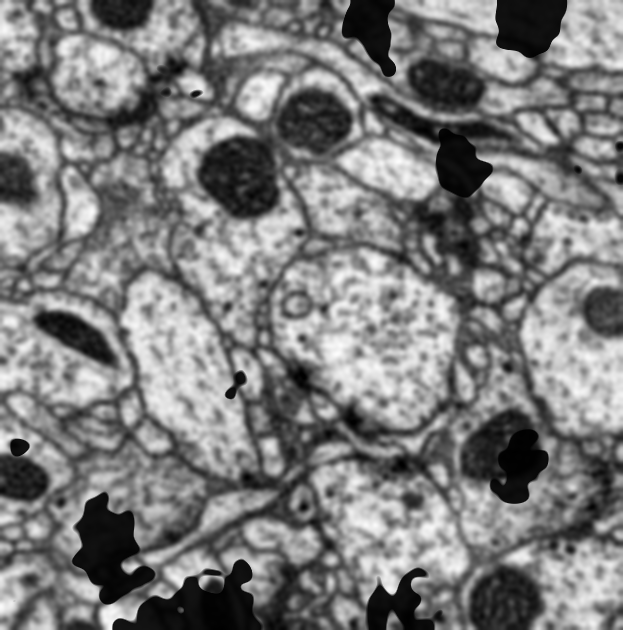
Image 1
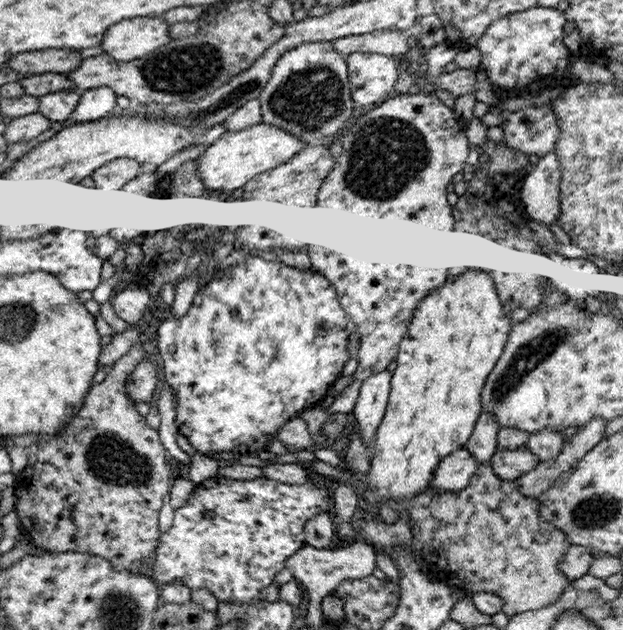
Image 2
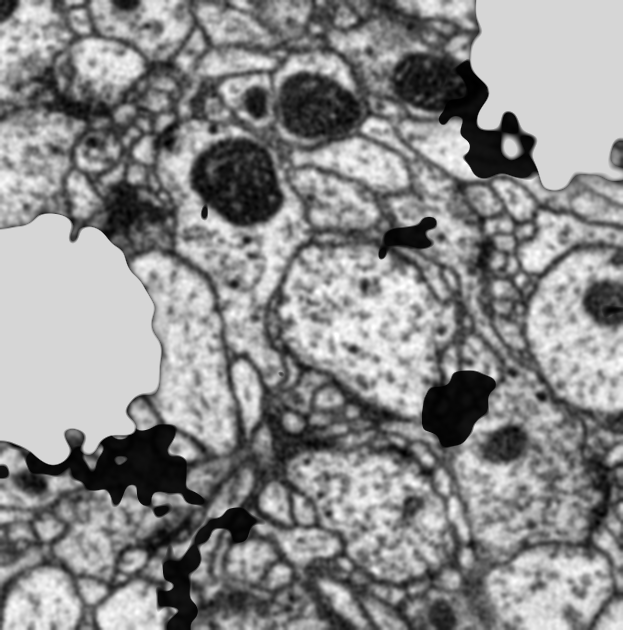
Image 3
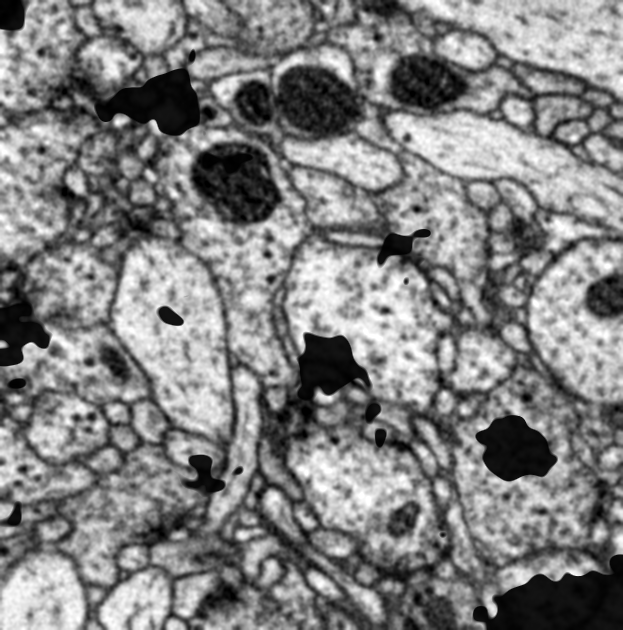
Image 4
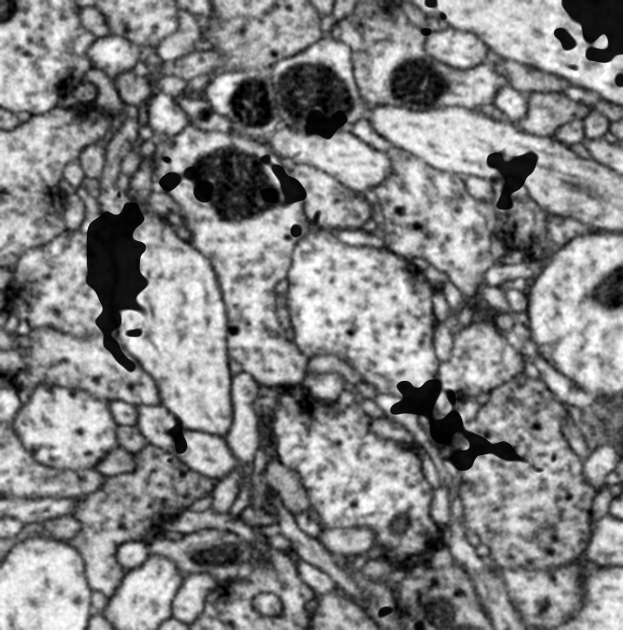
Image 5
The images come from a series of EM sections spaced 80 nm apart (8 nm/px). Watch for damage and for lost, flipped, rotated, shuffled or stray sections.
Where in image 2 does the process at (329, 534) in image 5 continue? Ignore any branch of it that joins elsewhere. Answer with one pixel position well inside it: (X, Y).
(317, 570)

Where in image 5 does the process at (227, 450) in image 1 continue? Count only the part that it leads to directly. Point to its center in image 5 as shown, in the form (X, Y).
(171, 315)

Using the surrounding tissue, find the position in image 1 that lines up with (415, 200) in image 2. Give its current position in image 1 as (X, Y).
(209, 221)

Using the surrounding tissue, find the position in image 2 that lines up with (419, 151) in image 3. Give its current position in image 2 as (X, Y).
(204, 140)

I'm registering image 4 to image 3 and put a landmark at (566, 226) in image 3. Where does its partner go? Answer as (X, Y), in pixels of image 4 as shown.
(566, 226)

